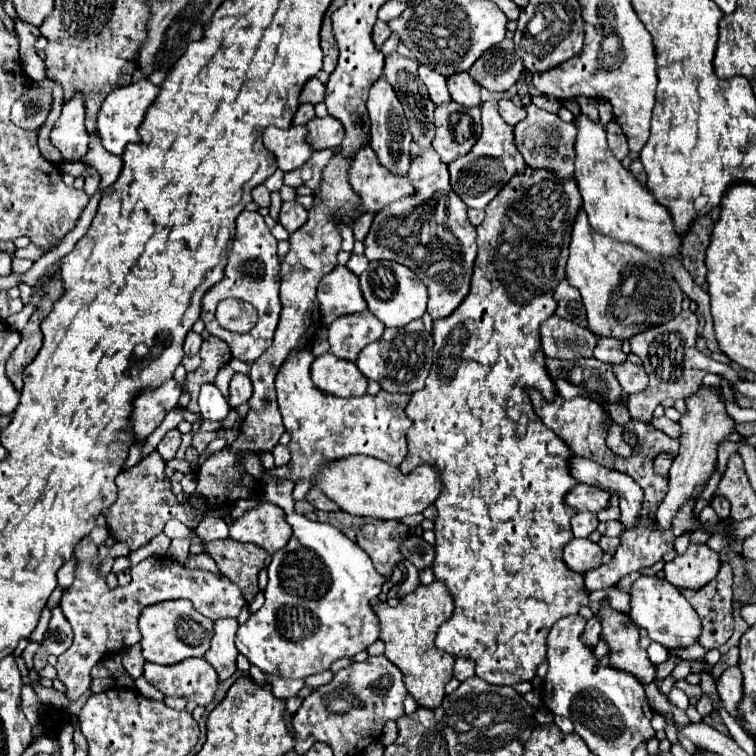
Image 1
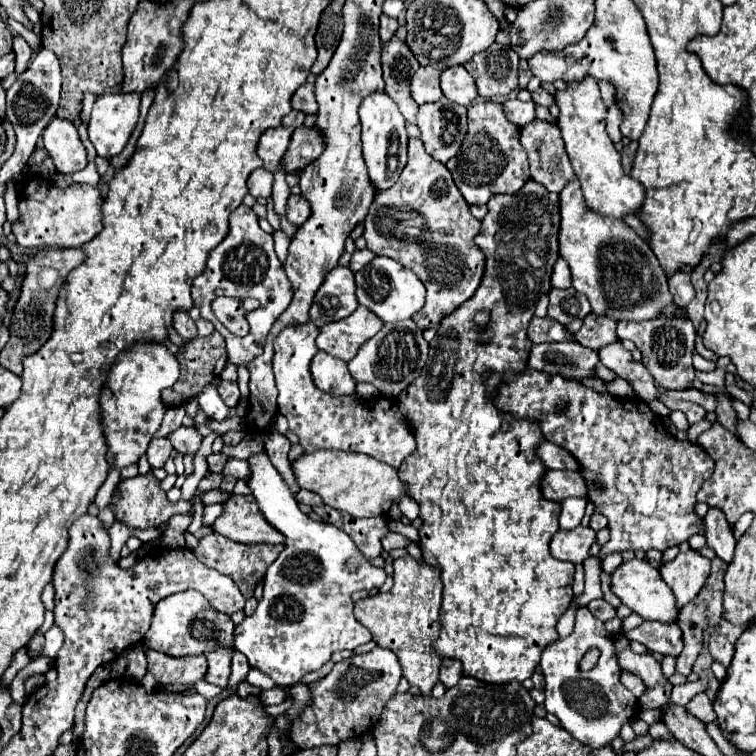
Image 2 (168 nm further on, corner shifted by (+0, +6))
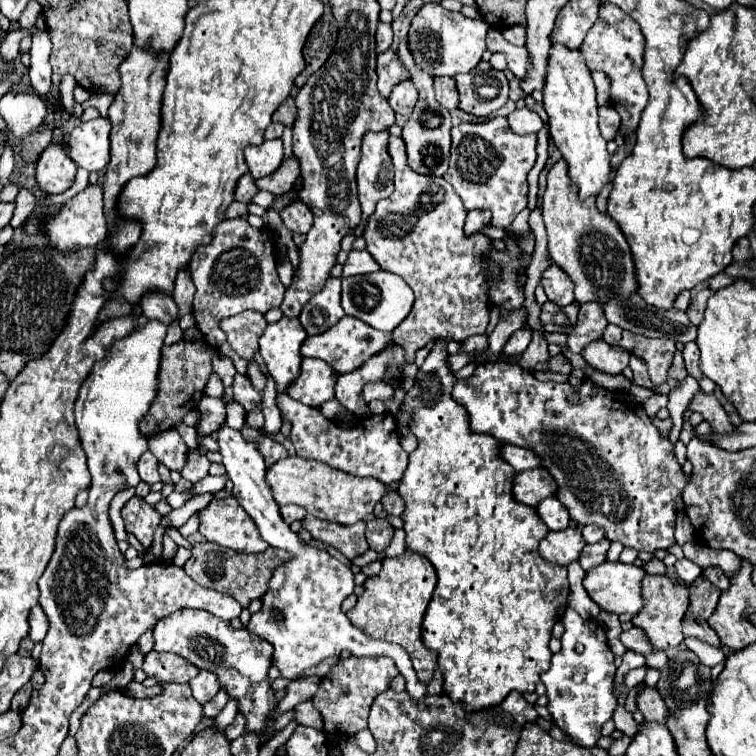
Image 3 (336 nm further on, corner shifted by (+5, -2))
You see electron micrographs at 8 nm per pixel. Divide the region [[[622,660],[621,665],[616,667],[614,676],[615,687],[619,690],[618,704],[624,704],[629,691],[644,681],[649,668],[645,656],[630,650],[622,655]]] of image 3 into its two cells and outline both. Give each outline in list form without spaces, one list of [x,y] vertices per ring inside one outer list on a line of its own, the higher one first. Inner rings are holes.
[[[627,650],[627,653],[622,655],[621,665],[616,667],[614,676],[615,687],[619,690],[618,704],[624,704],[627,700],[629,689],[625,686],[625,675],[637,667],[643,667],[646,664],[645,656],[633,651]]]
[[[645,664],[643,667],[637,667],[636,669],[631,670],[627,675],[625,675],[625,686],[629,691],[635,685],[638,685],[639,683],[642,683],[644,681],[644,677],[646,676],[646,672],[648,671],[649,667]]]

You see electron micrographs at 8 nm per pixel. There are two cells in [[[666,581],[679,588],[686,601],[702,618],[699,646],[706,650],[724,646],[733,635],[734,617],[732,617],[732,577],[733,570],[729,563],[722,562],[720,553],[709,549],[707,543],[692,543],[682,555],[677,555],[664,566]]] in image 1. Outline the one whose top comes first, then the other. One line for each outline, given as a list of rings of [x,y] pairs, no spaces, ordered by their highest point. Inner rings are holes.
[[[692,543],[682,555],[664,566],[666,581],[677,588],[701,589],[716,575],[722,565],[720,553],[709,549],[707,543]]]
[[[723,562],[718,575],[710,580],[708,584],[701,589],[679,588],[680,593],[686,598],[686,601],[695,609],[699,617],[702,618],[702,629],[699,637],[699,646],[706,650],[717,649],[724,646],[733,635],[734,617],[732,617],[732,577],[733,570],[729,563]]]

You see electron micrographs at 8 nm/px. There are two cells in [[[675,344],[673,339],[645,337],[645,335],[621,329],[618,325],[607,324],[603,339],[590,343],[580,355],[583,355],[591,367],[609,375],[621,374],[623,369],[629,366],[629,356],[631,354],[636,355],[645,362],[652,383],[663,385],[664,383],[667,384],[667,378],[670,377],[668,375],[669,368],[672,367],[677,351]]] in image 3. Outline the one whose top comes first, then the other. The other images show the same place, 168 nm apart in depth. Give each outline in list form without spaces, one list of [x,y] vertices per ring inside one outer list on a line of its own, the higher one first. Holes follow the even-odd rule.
[[[607,324],[603,339],[605,343],[621,347],[642,359],[655,385],[667,384],[669,368],[672,367],[677,347],[673,339],[645,337],[621,329],[618,325]]]
[[[598,340],[585,347],[580,355],[583,355],[583,358],[591,367],[598,369],[602,373],[619,375],[625,367],[629,366],[629,356],[631,354],[621,347]]]

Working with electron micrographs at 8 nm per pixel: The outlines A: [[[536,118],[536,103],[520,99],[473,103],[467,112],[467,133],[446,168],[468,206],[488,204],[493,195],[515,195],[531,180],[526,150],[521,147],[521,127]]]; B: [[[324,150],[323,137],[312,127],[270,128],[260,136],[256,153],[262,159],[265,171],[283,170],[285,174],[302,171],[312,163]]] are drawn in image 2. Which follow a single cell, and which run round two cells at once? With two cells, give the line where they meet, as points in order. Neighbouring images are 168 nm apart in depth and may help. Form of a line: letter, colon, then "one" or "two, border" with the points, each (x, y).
A: two, border (501, 101), (501, 107), (505, 116), (520, 128)
B: two, border (293, 128), (288, 146), (280, 162), (280, 168)

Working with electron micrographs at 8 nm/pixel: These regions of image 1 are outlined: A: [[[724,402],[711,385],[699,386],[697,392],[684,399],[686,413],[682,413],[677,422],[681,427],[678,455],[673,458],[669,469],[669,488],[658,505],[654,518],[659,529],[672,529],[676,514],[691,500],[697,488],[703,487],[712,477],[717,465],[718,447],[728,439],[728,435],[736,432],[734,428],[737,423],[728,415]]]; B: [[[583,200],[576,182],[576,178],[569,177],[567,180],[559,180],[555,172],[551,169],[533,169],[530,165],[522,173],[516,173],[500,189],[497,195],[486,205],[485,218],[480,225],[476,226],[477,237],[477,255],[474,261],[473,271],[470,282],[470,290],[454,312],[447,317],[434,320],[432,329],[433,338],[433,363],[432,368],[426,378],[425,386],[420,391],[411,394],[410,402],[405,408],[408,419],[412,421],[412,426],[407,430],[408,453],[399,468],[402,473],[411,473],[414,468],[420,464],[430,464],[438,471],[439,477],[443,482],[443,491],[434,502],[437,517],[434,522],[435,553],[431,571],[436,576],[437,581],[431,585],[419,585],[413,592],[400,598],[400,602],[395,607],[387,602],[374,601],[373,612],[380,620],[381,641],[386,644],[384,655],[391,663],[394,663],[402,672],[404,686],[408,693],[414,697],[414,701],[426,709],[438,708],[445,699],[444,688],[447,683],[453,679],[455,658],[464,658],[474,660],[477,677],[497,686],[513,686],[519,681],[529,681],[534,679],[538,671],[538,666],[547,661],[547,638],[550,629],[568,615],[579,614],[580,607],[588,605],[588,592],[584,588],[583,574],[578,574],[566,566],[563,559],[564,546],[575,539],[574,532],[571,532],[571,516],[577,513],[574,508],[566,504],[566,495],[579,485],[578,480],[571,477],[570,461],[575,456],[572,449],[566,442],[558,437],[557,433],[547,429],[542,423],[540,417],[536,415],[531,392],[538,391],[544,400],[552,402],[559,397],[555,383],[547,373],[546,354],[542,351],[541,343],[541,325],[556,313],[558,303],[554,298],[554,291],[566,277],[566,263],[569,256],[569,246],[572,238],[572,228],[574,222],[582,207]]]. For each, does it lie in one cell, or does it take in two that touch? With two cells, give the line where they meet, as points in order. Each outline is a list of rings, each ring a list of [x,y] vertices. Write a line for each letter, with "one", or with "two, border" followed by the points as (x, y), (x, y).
A: one
B: two, border (437, 580), (450, 593), (453, 611), (437, 629), (434, 643), (455, 657)

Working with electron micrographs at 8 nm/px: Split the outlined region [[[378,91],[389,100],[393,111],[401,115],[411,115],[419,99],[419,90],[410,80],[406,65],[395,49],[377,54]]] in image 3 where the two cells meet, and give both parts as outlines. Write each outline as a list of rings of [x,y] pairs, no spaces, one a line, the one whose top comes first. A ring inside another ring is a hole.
[[[390,48],[388,51],[378,53],[376,62],[378,91],[381,96],[388,99],[398,83],[410,79],[409,71],[395,49]]]
[[[407,79],[398,83],[391,96],[388,97],[389,104],[395,113],[401,115],[411,115],[414,107],[416,107],[417,100],[419,99],[419,90],[414,85],[412,80]]]

